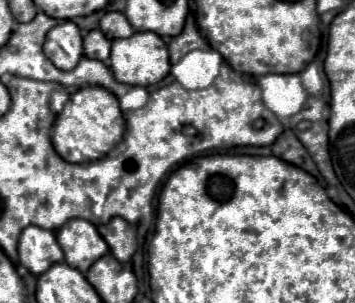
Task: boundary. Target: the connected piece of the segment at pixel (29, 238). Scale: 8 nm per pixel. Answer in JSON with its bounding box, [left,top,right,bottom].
[19,226,63,276]

